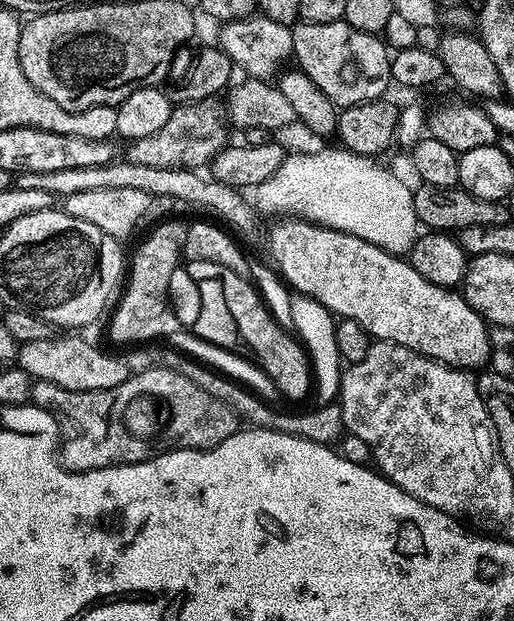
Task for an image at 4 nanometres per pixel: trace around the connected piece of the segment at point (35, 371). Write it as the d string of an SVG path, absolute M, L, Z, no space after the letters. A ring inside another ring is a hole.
M53 337L42 341L21 343L18 347L18 366L31 375L33 380L41 379L71 391L93 391L114 389L122 385L130 374L130 368L116 355L87 343L84 339L59 339Z

